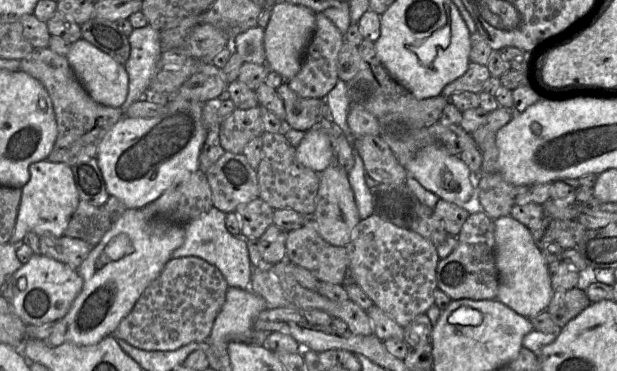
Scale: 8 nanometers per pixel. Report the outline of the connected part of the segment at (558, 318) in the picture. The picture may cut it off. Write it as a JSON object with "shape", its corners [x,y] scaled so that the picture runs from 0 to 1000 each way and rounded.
{"shape":[[[929,774],[914,784],[900,784],[885,838],[893,849],[896,865],[912,884],[956,817],[948,784]]]}

